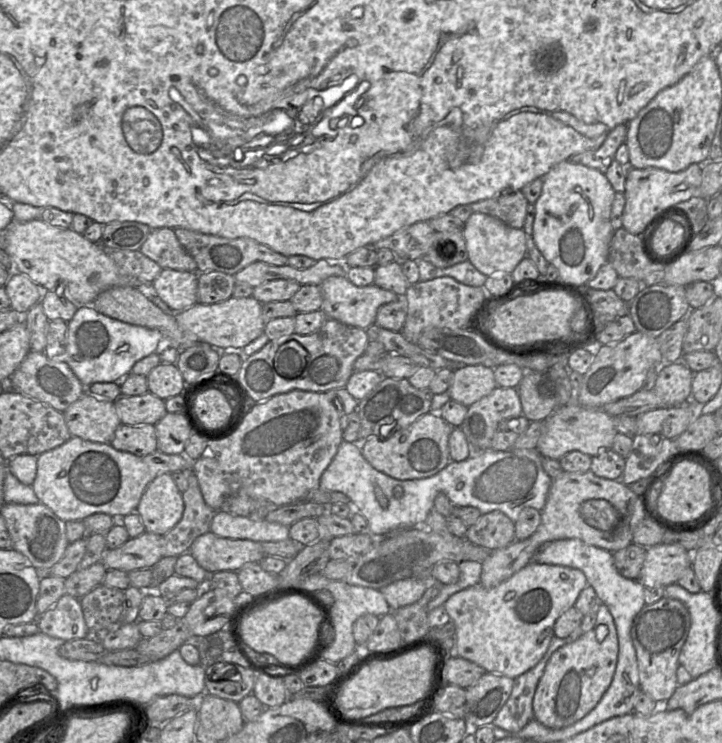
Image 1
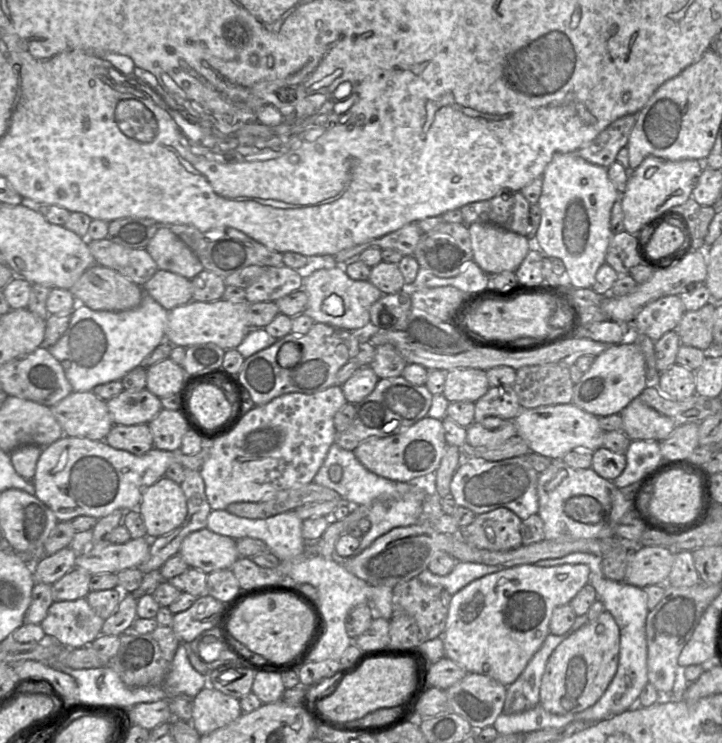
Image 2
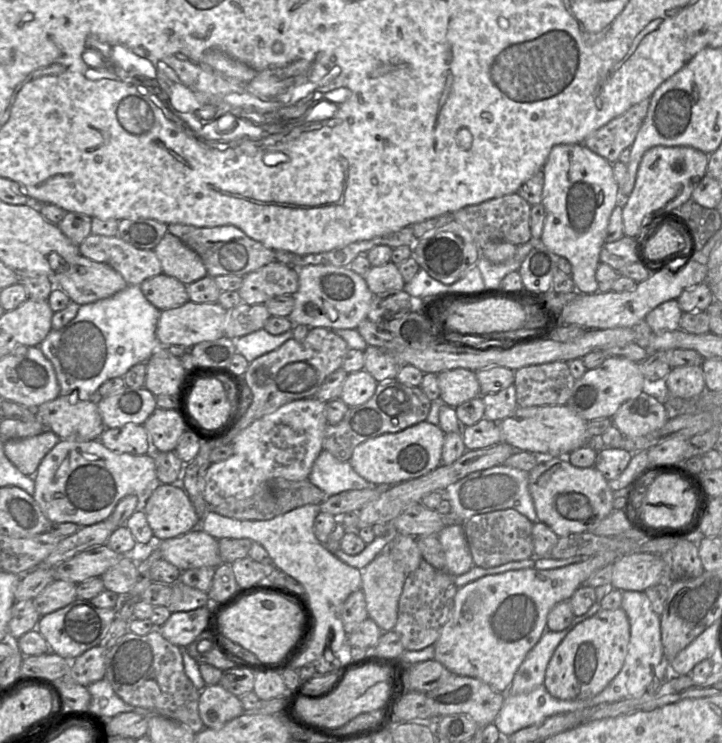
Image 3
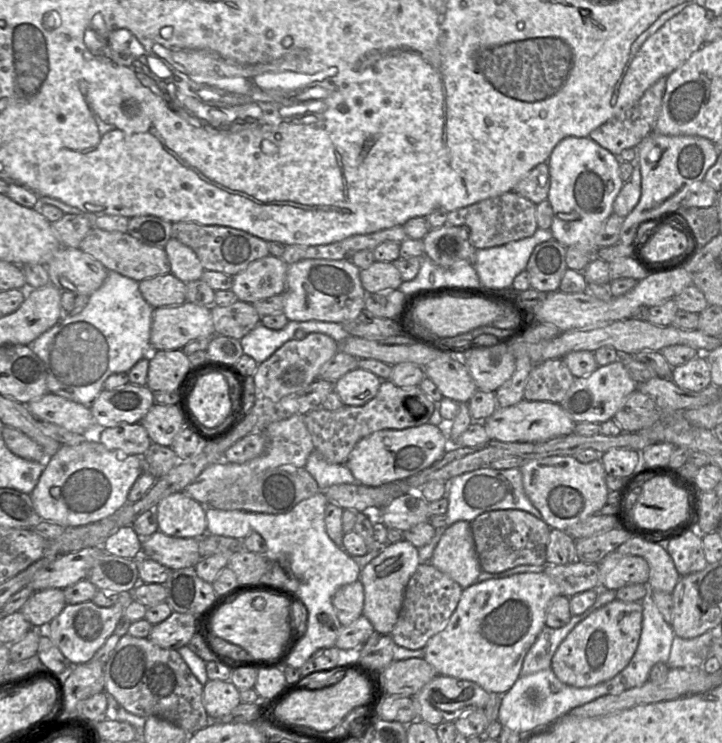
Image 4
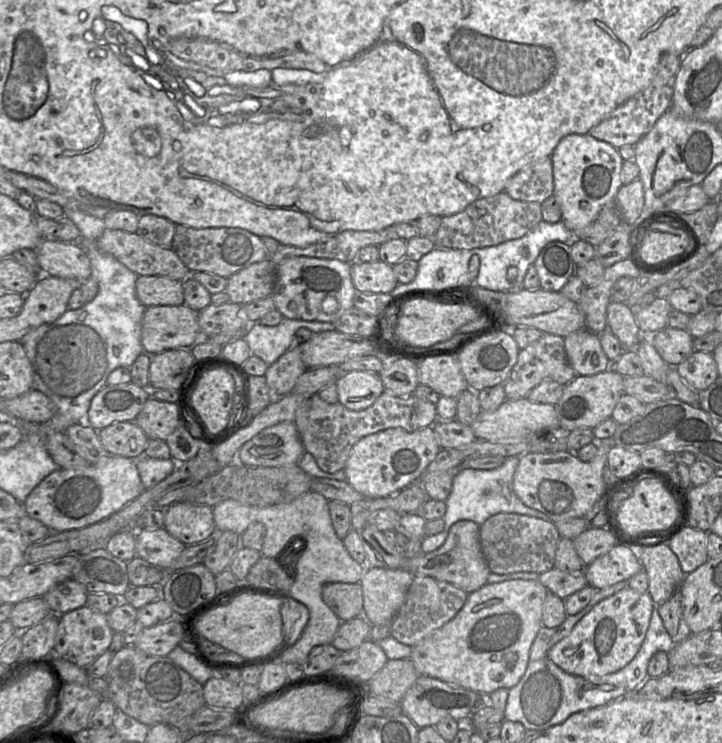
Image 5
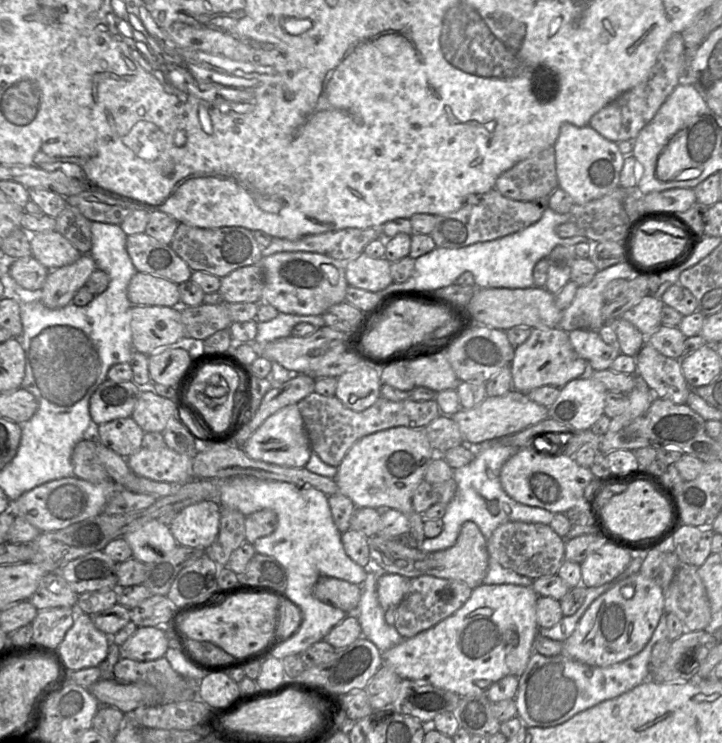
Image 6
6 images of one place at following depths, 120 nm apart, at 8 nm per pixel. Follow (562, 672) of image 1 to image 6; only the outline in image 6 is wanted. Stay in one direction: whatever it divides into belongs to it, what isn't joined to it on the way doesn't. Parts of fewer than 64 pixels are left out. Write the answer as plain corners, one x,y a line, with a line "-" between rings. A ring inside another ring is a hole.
641,573
633,574
620,581
599,596
578,621
572,635
564,642
537,635
533,641
533,652
544,656
564,655
580,663
594,667
609,667
638,654
653,635
664,612
664,590
659,583

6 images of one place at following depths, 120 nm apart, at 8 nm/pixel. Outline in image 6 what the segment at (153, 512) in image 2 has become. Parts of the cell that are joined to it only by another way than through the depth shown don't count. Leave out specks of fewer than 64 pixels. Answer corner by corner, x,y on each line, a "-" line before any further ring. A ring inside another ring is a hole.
204,500
179,511
169,529
180,546
207,549
217,538
220,527
221,506
216,500

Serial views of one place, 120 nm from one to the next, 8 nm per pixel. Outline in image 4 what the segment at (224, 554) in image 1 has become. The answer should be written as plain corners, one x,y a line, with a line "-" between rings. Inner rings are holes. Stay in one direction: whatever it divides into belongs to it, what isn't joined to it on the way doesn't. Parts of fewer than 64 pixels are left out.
156,531
142,539
144,555
170,570
195,567
200,561
199,538
179,538

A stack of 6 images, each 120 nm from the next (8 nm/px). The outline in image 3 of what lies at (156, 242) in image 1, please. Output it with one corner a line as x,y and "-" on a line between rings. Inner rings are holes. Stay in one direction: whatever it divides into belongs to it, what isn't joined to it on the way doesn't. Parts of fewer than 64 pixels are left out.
169,232
153,251
160,260
163,274
172,276
185,285
208,275
200,256

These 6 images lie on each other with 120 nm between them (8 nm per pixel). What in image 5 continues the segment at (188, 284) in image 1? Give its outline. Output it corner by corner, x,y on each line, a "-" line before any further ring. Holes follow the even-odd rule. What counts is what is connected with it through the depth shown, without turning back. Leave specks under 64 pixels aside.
138,276
136,294
145,307
185,304
183,281
164,276

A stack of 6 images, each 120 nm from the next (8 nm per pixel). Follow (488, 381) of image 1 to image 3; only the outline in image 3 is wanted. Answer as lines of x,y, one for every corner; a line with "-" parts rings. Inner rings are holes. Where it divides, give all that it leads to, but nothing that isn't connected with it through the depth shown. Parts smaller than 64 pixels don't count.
463,368
446,370
437,374
443,405
456,408
460,404
480,396
480,385
473,371

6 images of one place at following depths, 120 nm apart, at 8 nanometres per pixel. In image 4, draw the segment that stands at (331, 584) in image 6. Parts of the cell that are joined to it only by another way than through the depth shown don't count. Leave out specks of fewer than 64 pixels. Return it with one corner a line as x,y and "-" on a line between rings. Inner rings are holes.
361,581
341,587
333,596
332,604
343,626
348,626
363,615
364,587

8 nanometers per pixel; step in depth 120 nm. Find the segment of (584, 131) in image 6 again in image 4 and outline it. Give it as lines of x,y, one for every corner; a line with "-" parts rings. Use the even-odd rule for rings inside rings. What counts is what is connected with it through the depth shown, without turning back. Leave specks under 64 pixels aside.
566,137
552,150
548,160
549,191
547,200
553,209
550,231
553,239
565,247
575,247
595,257
596,236
613,213
613,203
624,182
619,173
618,157
589,137

